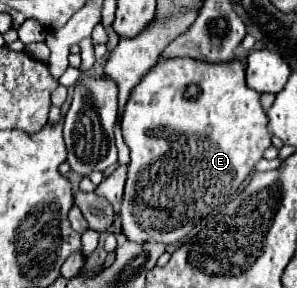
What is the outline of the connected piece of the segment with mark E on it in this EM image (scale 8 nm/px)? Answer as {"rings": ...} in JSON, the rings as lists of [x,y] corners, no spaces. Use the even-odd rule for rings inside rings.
{"rings":[[[192,59],[158,61],[148,75],[132,89],[124,107],[122,135],[130,147],[128,181],[120,209],[122,231],[130,241],[158,241],[172,245],[188,237],[194,227],[228,201],[244,183],[262,153],[270,147],[266,113],[260,107],[260,93],[252,91],[244,79],[240,61],[210,65]]]}

